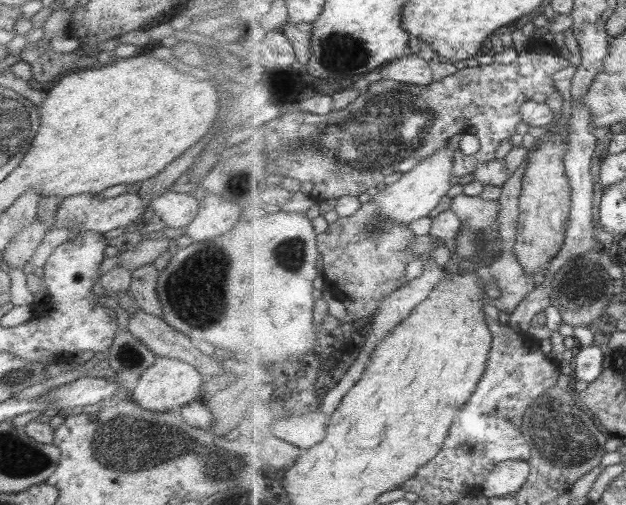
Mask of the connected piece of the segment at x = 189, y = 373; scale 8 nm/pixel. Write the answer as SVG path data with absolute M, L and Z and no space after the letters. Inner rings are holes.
M157 357L130 391L130 399L142 409L152 412L180 410L194 400L202 399L204 377L189 363L166 357Z

